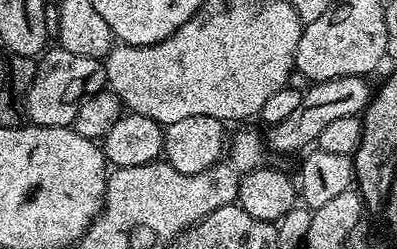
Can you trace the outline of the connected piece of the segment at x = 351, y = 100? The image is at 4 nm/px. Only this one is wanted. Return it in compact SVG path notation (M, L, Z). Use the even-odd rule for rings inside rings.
M341 76L333 80L325 80L308 85L303 90L303 99L298 112L285 116L276 126L270 127L265 134L265 142L279 154L295 154L306 151L312 144L318 143L321 131L332 120L341 116L359 116L366 110L368 102L373 97L372 87L367 87L368 79L357 76ZM311 142L311 144L310 144ZM299 150L299 151L298 151Z

